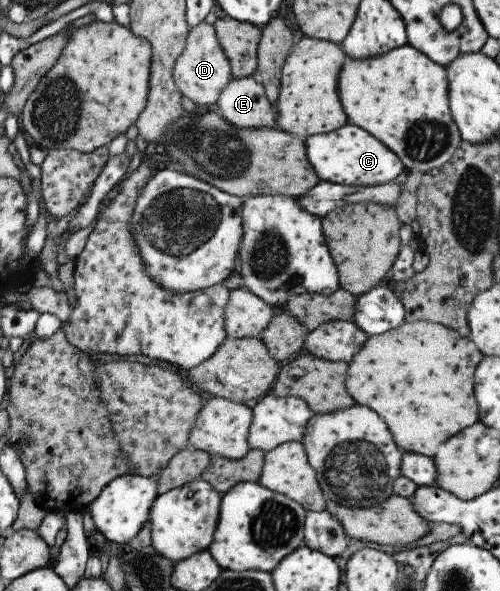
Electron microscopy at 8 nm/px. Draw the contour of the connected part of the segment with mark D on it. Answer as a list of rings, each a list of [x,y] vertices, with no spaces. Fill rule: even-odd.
[[[201,21],[190,29],[185,47],[173,65],[173,83],[181,96],[196,105],[216,103],[221,88],[231,79],[230,65],[224,51],[217,43],[212,24]]]

